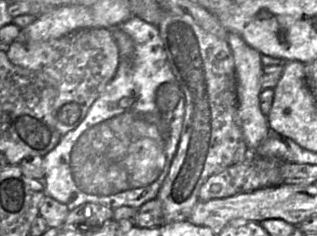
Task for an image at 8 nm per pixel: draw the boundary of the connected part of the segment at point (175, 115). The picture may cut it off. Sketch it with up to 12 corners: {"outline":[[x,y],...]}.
{"outline":[[158,27],[43,156],[45,192],[138,209],[158,198],[185,96]]}

